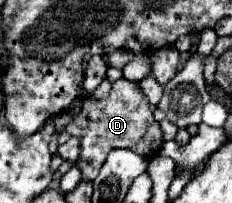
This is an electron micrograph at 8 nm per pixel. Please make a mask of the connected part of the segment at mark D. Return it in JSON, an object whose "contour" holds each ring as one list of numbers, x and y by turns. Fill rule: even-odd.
{"contour":[[118,79,108,97,100,101,86,101,82,111,70,121,66,127,70,135,80,135,82,145,80,145,80,159,78,167,82,169,82,179,94,179,98,175,98,169,102,167,108,151,122,147,128,149,136,145,136,153,140,155,154,155,156,149,162,145,162,131,158,121,154,119,152,111,148,109,148,99,140,91,138,83,128,81,128,79]]}

